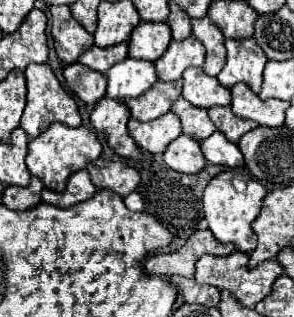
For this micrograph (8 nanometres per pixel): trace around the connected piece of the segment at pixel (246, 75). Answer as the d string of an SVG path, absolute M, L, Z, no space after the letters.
M253 38L245 40L225 40L227 62L217 74L221 86L231 88L237 82L245 82L255 94L261 92L263 84L263 66L267 62L263 50Z

